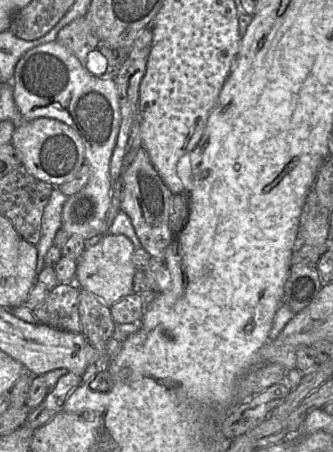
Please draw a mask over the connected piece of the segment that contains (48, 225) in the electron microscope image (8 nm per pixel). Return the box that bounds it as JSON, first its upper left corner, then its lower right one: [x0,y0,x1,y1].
[36,187,67,274]

